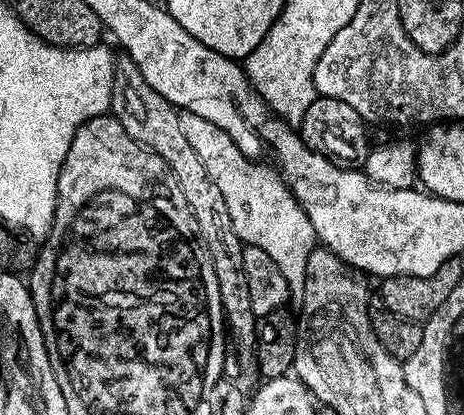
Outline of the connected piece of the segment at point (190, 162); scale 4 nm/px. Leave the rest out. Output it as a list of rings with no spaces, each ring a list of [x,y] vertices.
[[[126,55],[120,56],[113,71],[113,95],[111,96],[110,116],[115,117],[121,127],[134,141],[147,149],[152,149],[173,171],[173,179],[177,179],[177,187],[181,187],[181,195],[185,195],[185,203],[189,203],[189,211],[193,211],[193,219],[197,219],[199,237],[209,251],[213,271],[217,275],[217,291],[221,291],[221,307],[225,329],[229,334],[230,344],[239,356],[240,371],[244,378],[255,377],[255,323],[256,316],[249,300],[249,279],[245,279],[243,266],[243,240],[233,231],[233,219],[229,219],[229,206],[221,195],[217,183],[205,171],[205,163],[201,163],[197,151],[189,139],[181,131],[179,122],[180,110],[170,105],[149,83],[145,83],[145,75],[137,71],[137,63]]]

